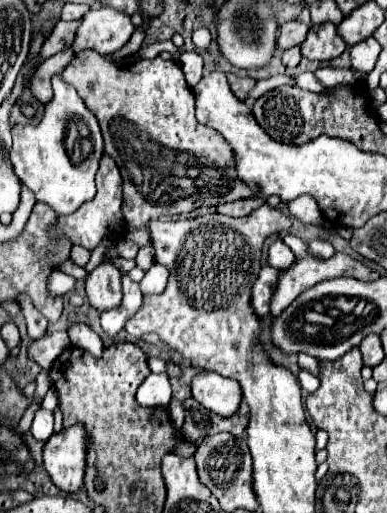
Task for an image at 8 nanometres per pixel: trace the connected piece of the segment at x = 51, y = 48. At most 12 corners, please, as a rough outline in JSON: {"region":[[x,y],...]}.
{"region":[[81,19],[51,29],[37,59],[51,57],[73,43]]}

